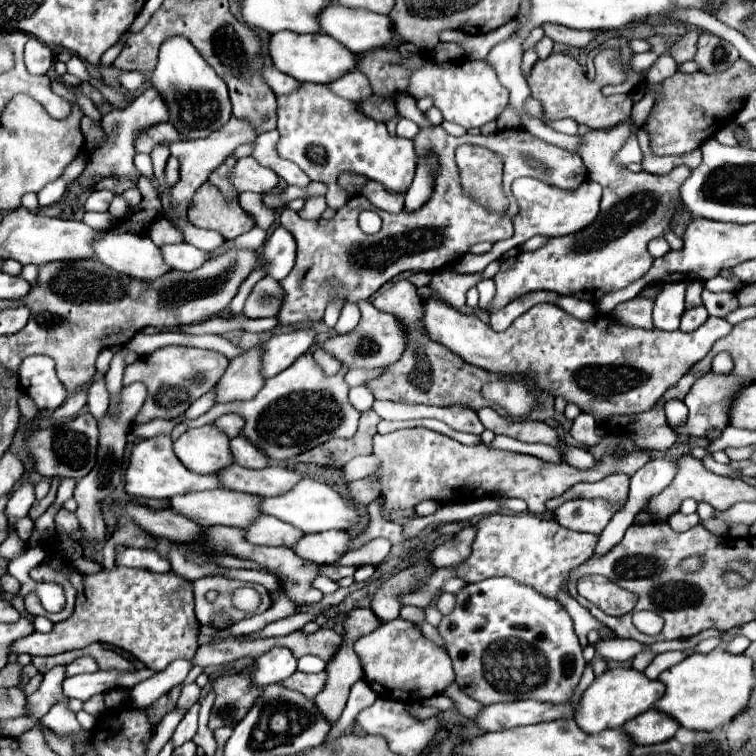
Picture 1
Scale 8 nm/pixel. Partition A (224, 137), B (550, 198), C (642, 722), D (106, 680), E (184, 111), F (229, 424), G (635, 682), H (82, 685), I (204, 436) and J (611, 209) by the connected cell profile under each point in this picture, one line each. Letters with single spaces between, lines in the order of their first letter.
A
B
C
D H
E
F
G
I
J

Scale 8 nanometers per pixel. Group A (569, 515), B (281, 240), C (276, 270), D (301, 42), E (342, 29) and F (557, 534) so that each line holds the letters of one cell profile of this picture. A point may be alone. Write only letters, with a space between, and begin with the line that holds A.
A
B C
D
E
F

